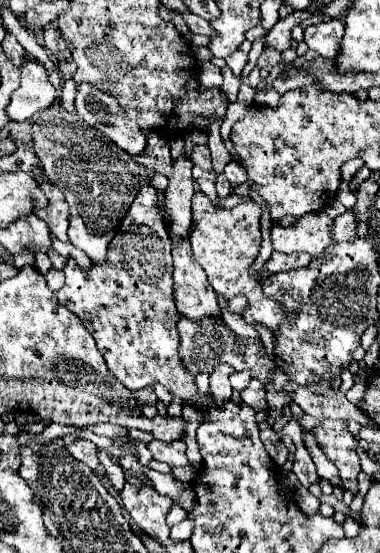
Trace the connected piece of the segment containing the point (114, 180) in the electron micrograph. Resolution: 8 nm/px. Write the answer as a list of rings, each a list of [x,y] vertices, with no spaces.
[[[43,115],[33,123],[35,155],[41,159],[47,177],[63,191],[71,209],[69,241],[83,249],[93,263],[103,263],[119,223],[143,187],[139,167],[129,153],[113,143],[101,141],[95,129],[83,129],[53,119],[55,117]]]

